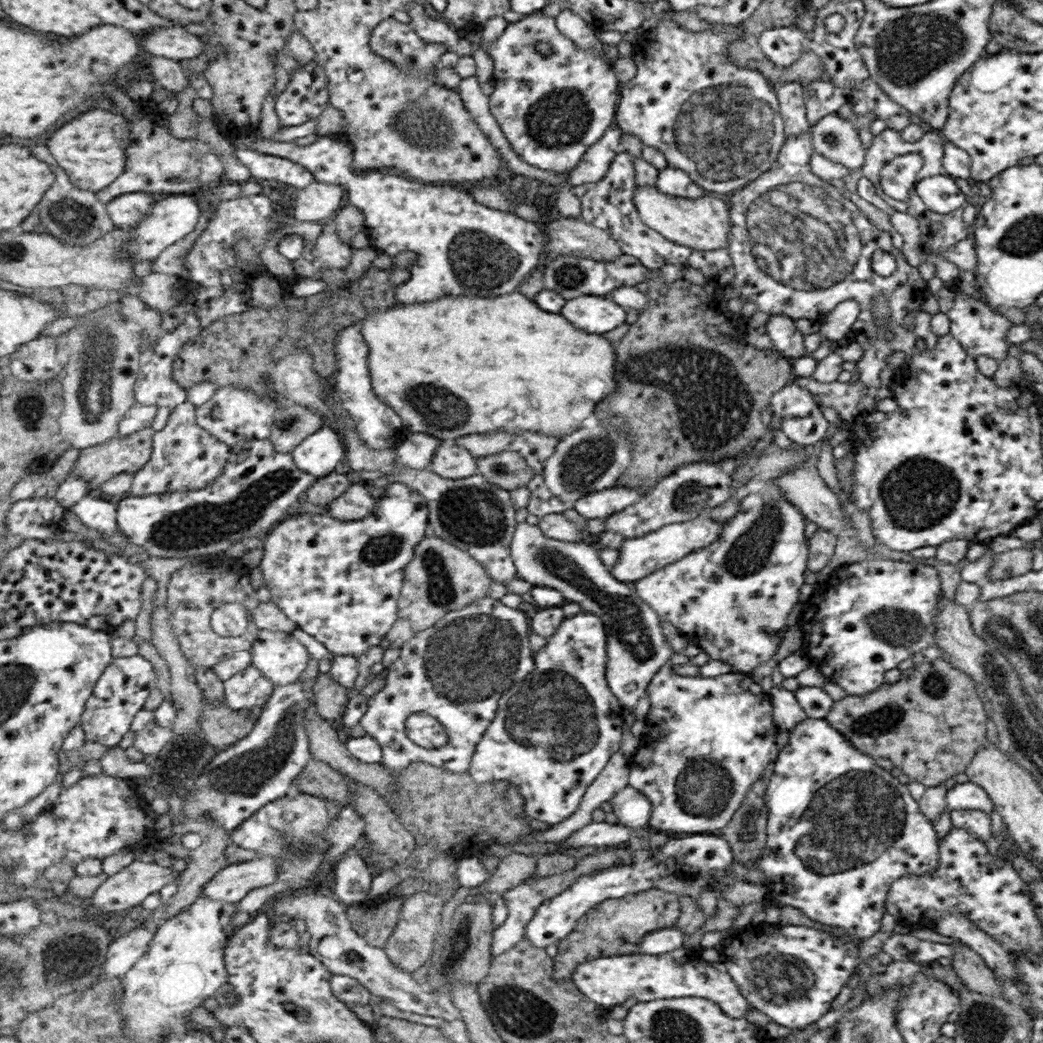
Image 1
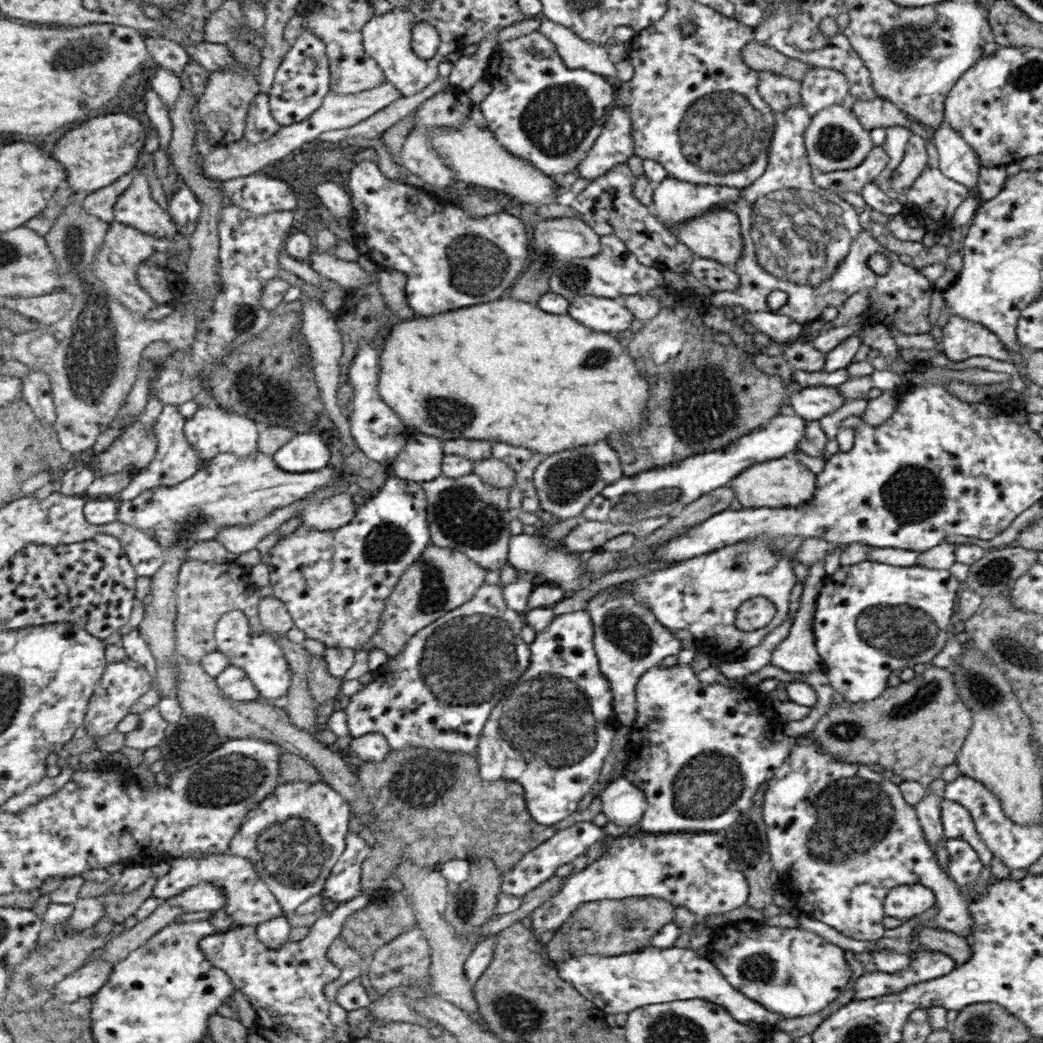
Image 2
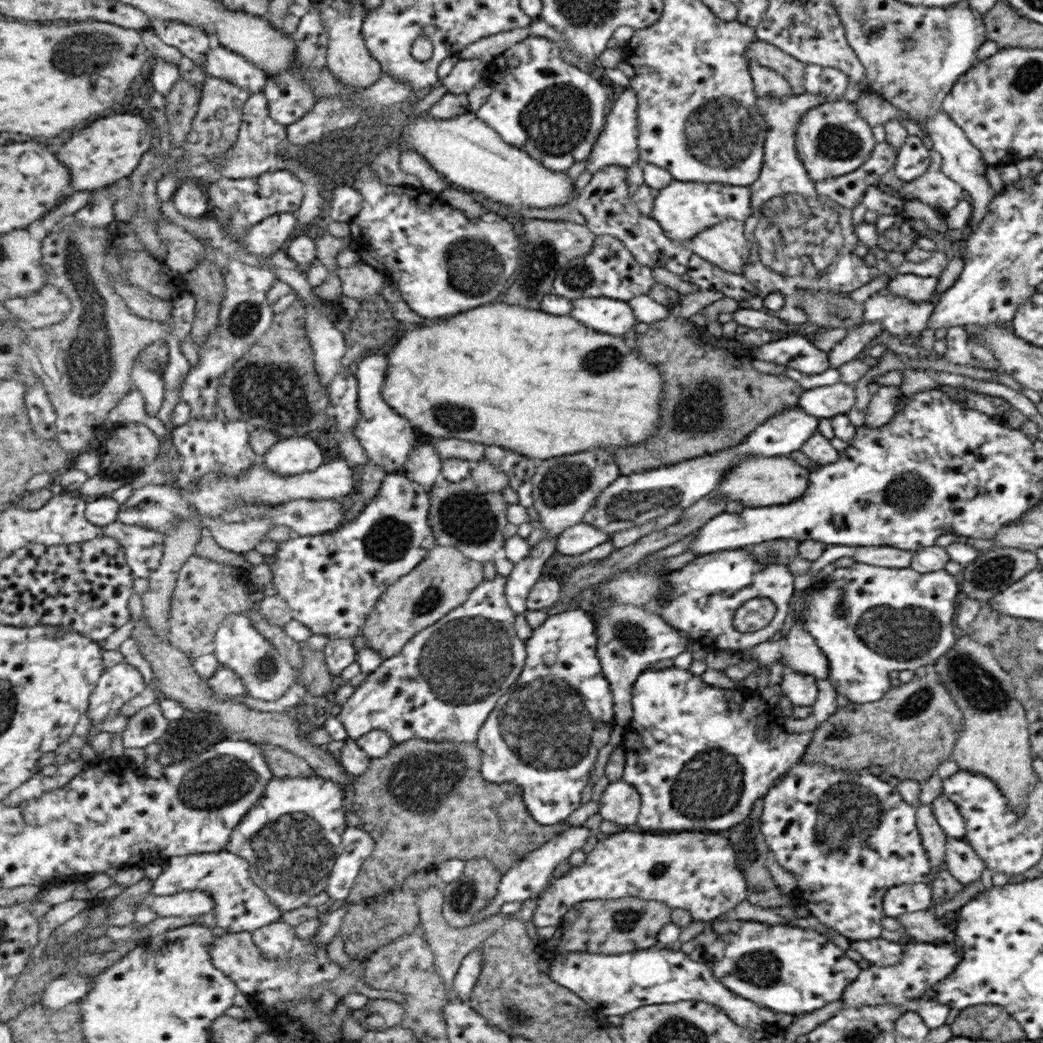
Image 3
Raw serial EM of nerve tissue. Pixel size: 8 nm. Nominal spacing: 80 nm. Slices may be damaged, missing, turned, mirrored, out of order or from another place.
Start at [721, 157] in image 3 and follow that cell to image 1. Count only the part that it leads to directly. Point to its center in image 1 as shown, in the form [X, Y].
[721, 124]

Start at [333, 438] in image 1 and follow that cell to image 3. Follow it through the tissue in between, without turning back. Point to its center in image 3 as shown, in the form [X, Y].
[295, 457]

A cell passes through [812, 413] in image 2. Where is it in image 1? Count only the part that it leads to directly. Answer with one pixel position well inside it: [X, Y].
[792, 401]

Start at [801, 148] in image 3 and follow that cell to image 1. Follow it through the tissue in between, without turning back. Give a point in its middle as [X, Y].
[836, 139]

